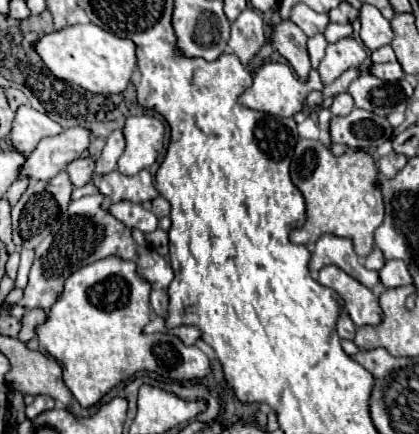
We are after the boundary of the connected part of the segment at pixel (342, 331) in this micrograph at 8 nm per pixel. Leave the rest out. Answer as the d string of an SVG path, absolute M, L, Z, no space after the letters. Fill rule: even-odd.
M343 311L341 317L339 317L339 321L337 321L337 333L339 333L339 337L341 337L341 339L349 339L349 341L353 341L355 331L357 331L357 327L355 327L353 321L349 319L349 315Z

